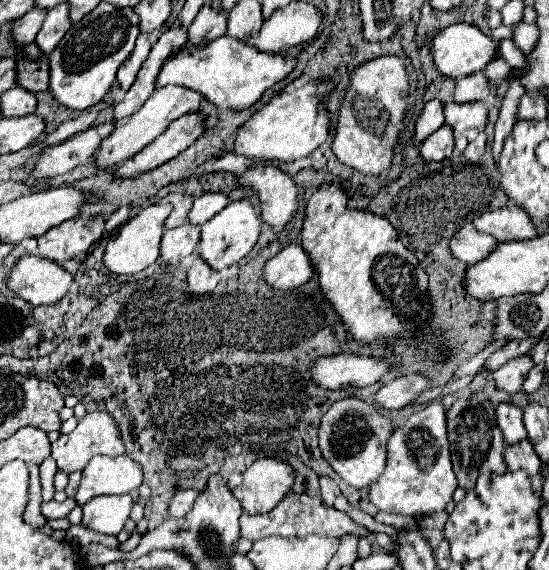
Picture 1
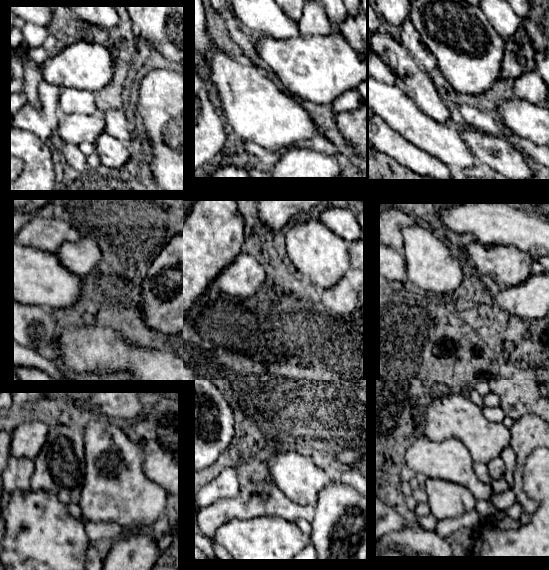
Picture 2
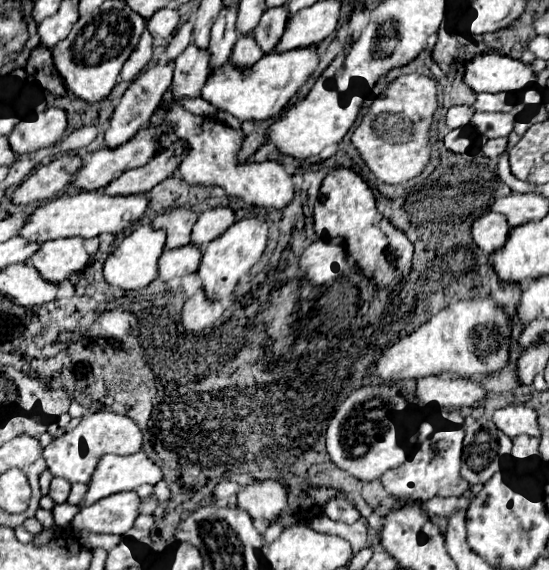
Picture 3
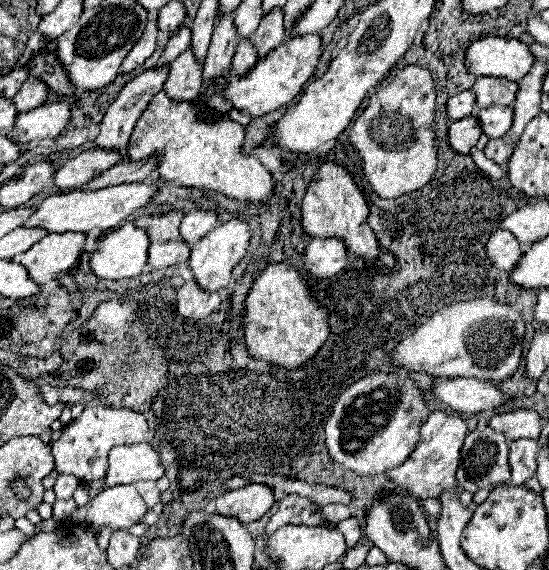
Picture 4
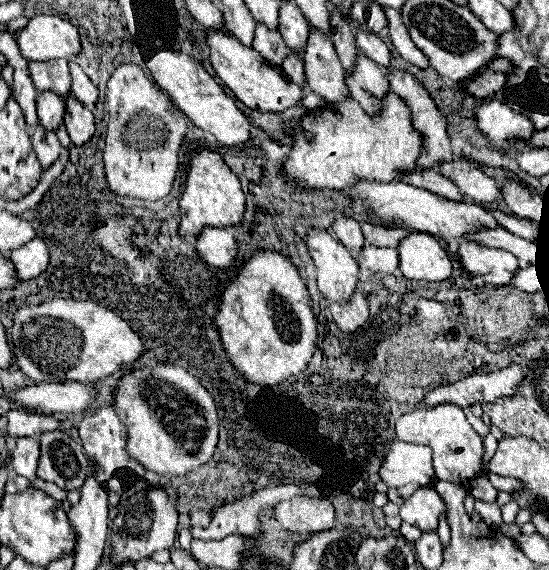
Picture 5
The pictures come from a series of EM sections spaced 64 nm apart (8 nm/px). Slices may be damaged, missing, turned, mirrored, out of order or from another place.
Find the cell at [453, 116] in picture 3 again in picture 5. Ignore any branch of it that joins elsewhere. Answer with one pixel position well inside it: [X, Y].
[83, 88]

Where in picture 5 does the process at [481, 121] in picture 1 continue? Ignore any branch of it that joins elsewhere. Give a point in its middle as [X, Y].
[50, 110]

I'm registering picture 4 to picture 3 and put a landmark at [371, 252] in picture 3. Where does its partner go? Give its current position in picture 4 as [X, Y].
[364, 259]

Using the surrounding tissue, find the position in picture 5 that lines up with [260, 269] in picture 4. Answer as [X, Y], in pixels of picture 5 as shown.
[289, 267]

